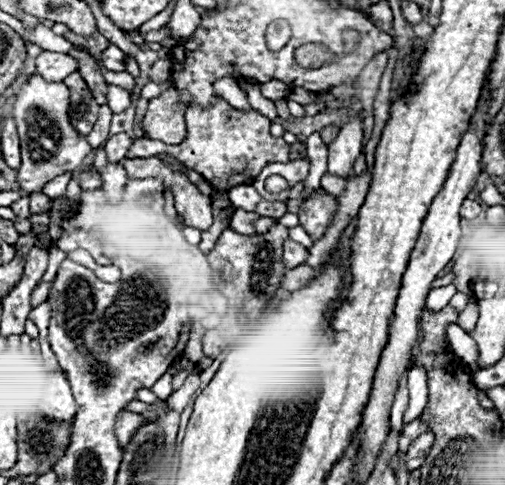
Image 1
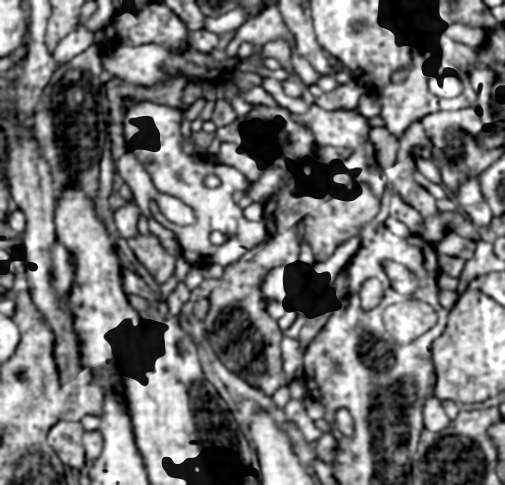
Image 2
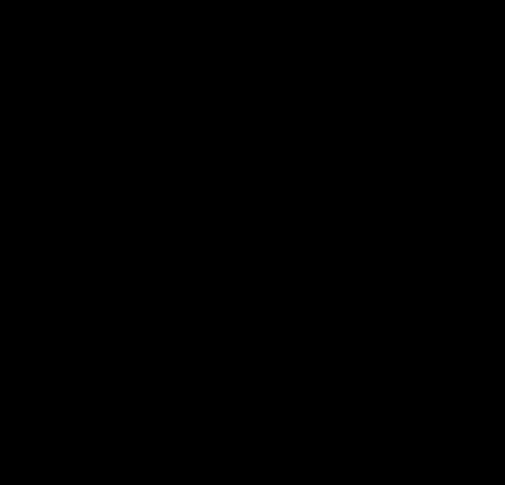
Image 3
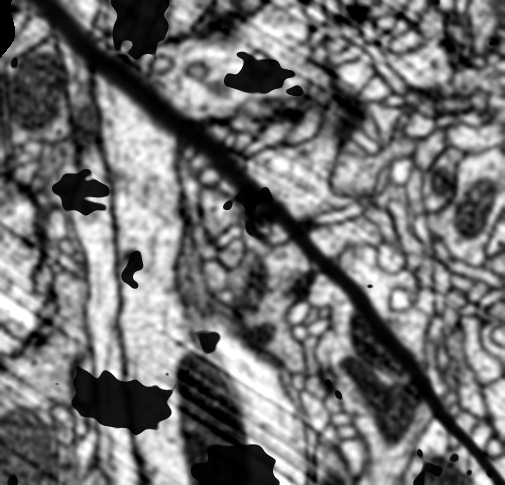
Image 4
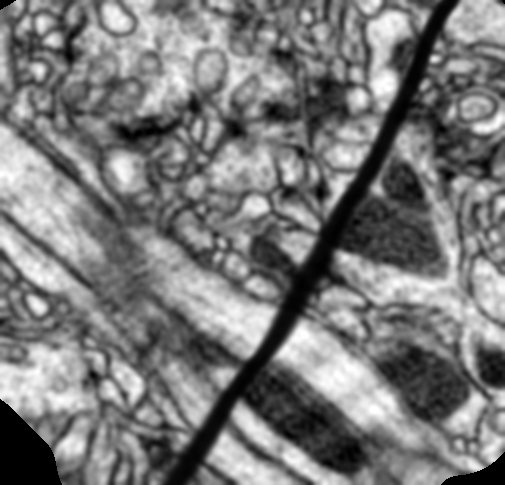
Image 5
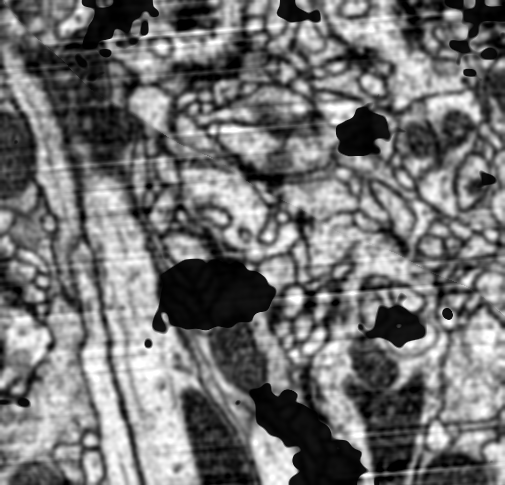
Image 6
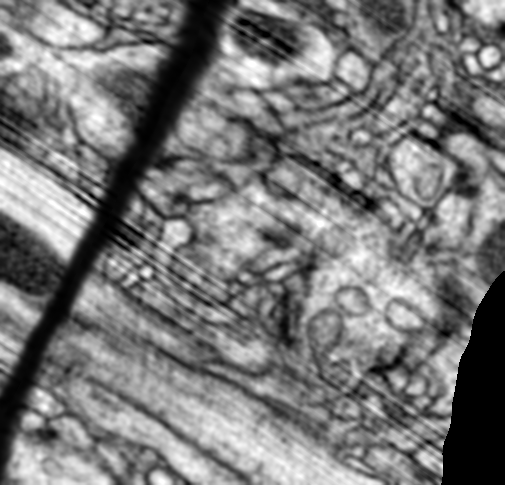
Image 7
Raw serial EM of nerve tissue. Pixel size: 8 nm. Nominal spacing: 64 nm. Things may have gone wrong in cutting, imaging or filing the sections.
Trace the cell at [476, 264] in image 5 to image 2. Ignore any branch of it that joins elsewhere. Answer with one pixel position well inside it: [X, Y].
[435, 420]

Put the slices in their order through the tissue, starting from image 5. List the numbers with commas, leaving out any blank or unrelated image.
5, 7, 1, 4, 6, 2

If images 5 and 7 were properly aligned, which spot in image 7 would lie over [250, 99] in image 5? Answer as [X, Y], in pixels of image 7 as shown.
[299, 214]

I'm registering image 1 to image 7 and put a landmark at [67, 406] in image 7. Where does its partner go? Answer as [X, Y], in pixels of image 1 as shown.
[438, 277]

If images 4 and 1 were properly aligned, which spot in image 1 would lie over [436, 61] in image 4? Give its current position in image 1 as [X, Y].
[113, 0]

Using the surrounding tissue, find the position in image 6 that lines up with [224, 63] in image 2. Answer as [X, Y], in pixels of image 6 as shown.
[223, 43]

